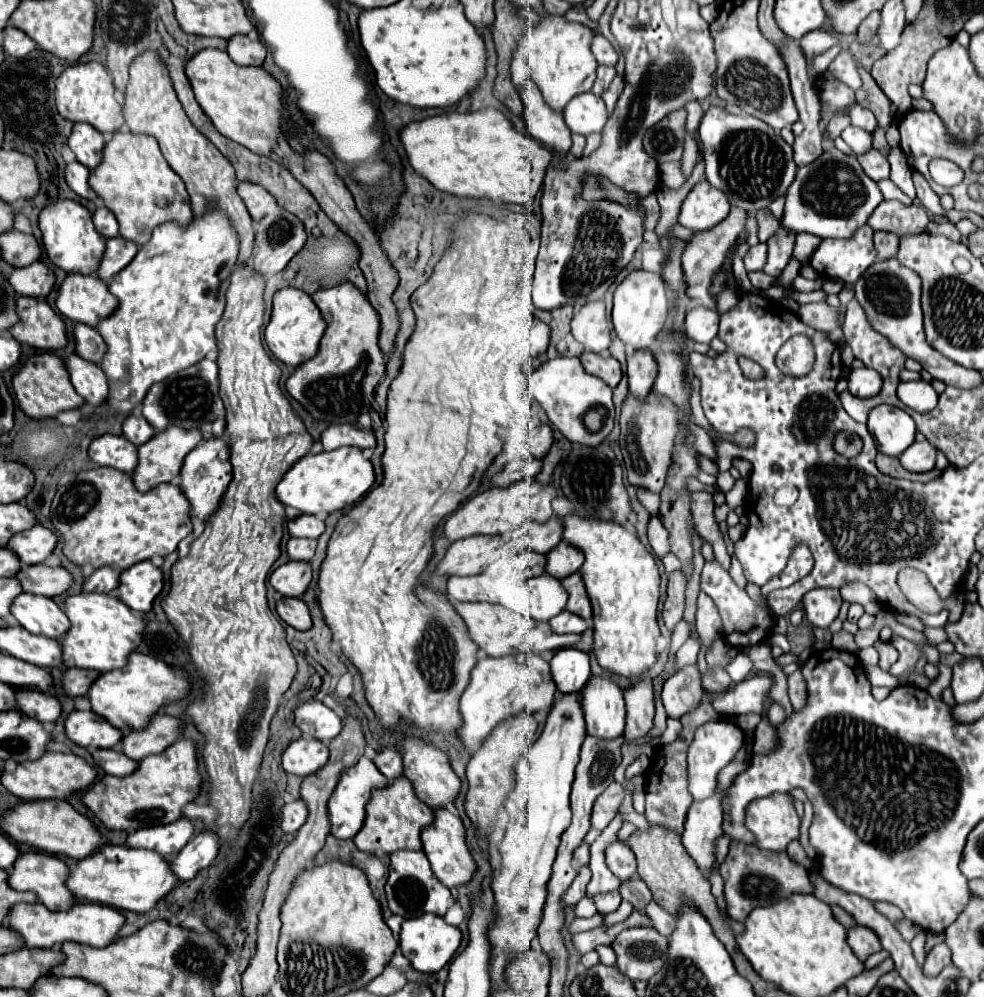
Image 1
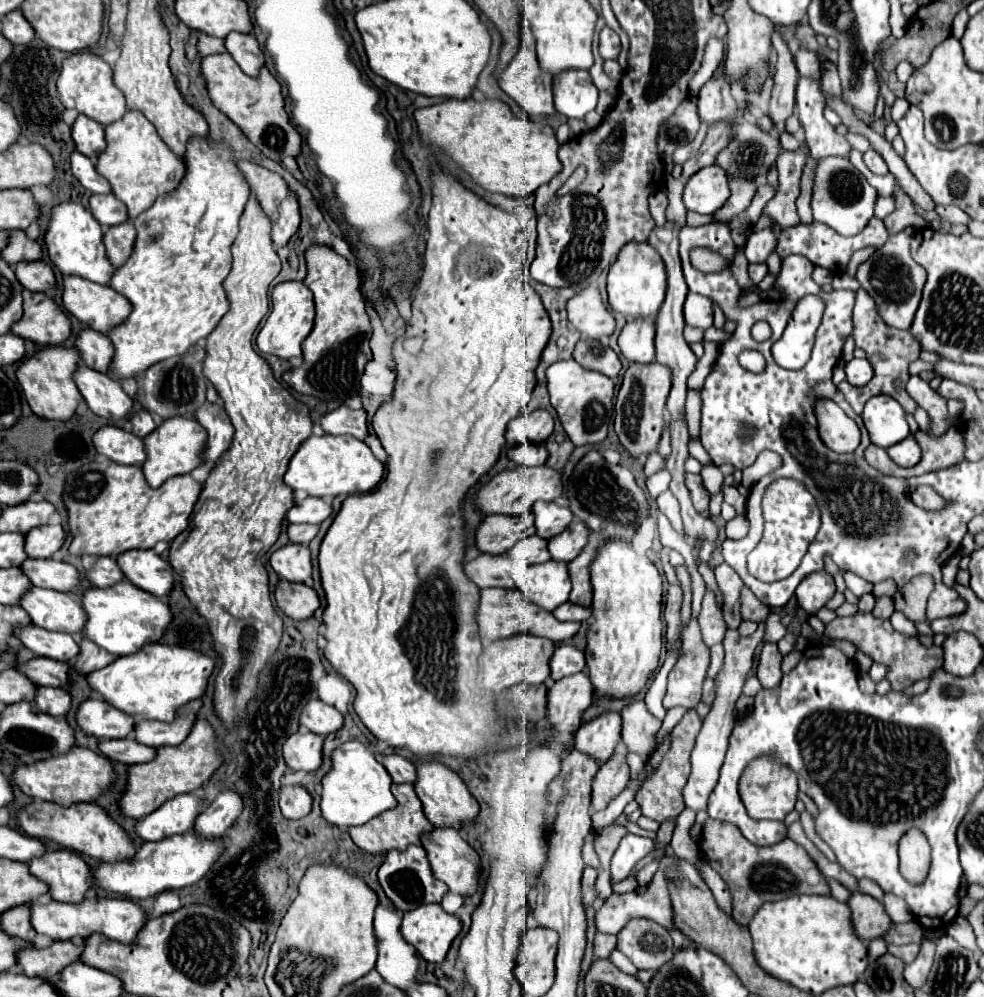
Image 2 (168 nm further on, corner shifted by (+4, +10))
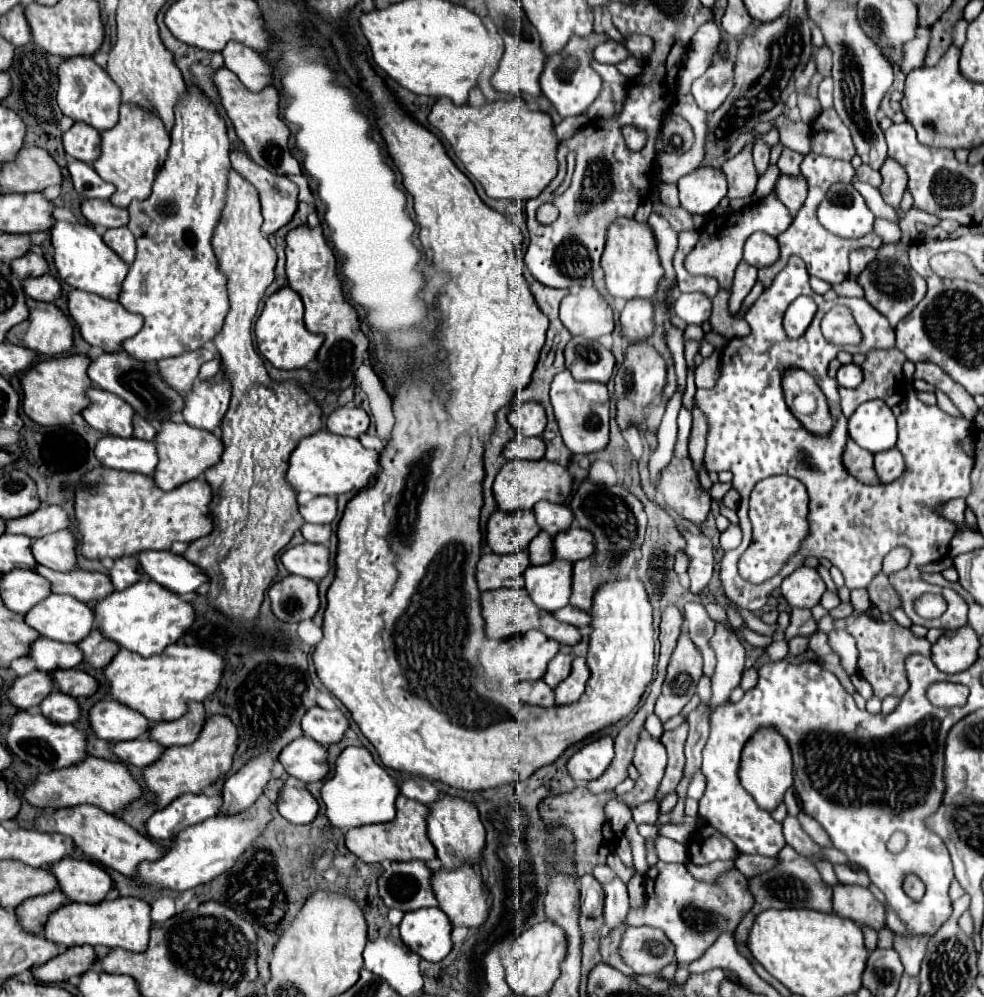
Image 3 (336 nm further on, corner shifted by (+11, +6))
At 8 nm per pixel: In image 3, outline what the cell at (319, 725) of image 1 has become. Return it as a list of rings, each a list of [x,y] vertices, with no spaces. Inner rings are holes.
[[[319,706],[311,708],[303,716],[303,732],[305,736],[317,740],[319,744],[335,744],[345,736],[345,730],[349,728],[349,720],[343,716],[341,710],[323,710]]]

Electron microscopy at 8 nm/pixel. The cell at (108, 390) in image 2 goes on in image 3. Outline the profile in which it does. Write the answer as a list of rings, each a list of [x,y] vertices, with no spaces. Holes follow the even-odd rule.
[[[91,388],[87,396],[93,404],[83,410],[83,418],[91,428],[111,436],[123,436],[123,438],[133,436],[135,410],[125,400],[101,388]]]

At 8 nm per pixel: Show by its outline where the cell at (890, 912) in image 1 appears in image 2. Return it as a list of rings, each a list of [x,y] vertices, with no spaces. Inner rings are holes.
[[[864,878],[864,880],[858,882],[858,886],[860,886],[860,892],[864,892],[864,894],[876,898],[876,900],[882,900],[882,898],[884,898],[882,888],[880,888],[876,882],[872,882],[872,880],[866,880],[866,878]]]

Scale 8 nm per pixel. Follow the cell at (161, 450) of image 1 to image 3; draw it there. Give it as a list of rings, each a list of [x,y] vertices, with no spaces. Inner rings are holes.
[[[163,422],[161,430],[157,432],[155,444],[157,444],[157,454],[159,454],[159,464],[155,468],[153,480],[163,490],[173,490],[189,480],[199,478],[207,468],[217,464],[223,454],[223,442],[217,434],[189,426],[187,422],[181,422],[181,424]]]

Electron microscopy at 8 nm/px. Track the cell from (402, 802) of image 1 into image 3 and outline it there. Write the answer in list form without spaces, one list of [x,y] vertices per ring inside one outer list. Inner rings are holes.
[[[403,794],[397,798],[397,818],[389,824],[369,824],[361,828],[351,828],[347,832],[347,848],[361,858],[367,864],[377,864],[377,862],[399,862],[399,860],[423,860],[429,862],[435,858],[433,844],[429,842],[429,836],[425,834],[425,818],[429,816],[429,806],[409,800]]]

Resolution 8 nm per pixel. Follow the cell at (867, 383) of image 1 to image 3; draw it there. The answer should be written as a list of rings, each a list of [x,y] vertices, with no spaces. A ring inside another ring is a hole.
[[[845,364],[837,370],[837,382],[843,388],[857,388],[863,382],[863,370],[857,364]]]

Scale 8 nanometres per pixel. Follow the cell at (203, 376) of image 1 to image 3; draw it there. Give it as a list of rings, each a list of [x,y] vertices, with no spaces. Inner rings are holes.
[[[199,348],[193,352],[185,352],[173,358],[159,360],[159,372],[169,386],[173,386],[183,396],[187,396],[193,382],[197,380],[201,364],[211,358],[215,358],[215,354],[209,348]]]

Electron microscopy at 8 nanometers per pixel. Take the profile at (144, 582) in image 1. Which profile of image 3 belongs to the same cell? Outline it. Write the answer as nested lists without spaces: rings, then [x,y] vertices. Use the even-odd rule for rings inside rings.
[[[171,550],[141,552],[137,558],[145,578],[155,580],[175,594],[195,592],[207,582],[207,574],[201,572],[199,566],[193,566],[193,562]]]

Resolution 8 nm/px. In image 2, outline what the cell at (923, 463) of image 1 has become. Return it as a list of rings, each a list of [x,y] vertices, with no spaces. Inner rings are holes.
[[[908,436],[904,438],[902,442],[894,444],[892,448],[886,450],[888,456],[902,468],[910,468],[910,466],[916,466],[920,462],[920,456],[922,456],[922,450],[920,450],[920,444],[914,440],[914,436]]]

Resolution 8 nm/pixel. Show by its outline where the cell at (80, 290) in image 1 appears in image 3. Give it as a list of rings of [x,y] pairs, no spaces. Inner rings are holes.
[[[71,290],[69,294],[69,314],[75,320],[75,324],[81,330],[81,336],[91,344],[91,346],[99,346],[105,352],[119,352],[121,350],[121,342],[125,342],[127,338],[131,338],[133,334],[137,334],[137,330],[143,326],[141,316],[127,312],[119,302],[113,300],[105,300],[81,290]]]

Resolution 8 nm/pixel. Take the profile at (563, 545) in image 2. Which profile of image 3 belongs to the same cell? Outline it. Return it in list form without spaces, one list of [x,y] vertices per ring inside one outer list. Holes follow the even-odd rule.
[[[571,526],[569,530],[563,530],[561,534],[555,536],[553,542],[555,542],[555,558],[567,562],[589,558],[595,550],[593,534],[579,526]]]

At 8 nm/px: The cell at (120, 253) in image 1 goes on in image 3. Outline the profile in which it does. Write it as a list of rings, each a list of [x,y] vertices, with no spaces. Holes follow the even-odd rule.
[[[127,226],[107,230],[103,240],[111,250],[115,250],[121,256],[123,262],[131,264],[135,260],[135,238]]]

